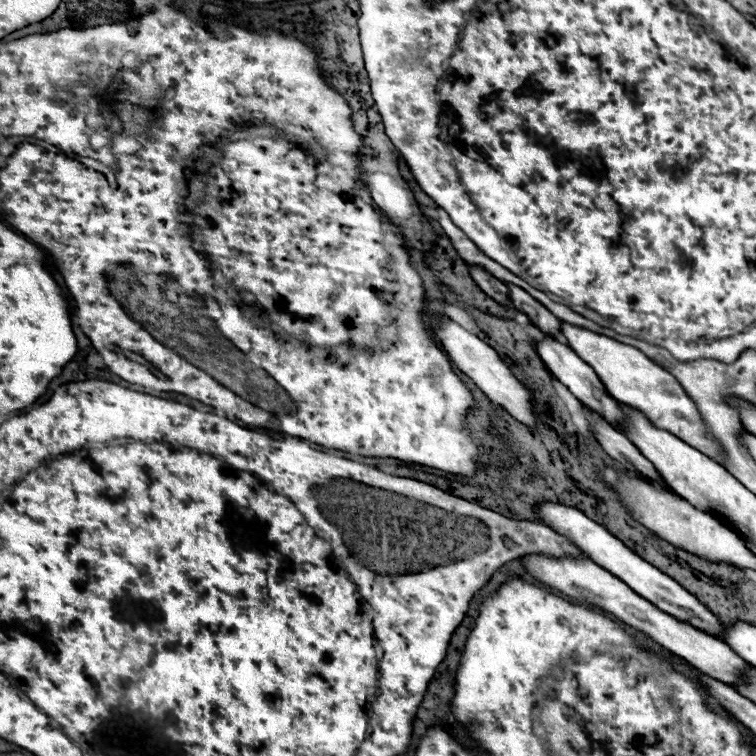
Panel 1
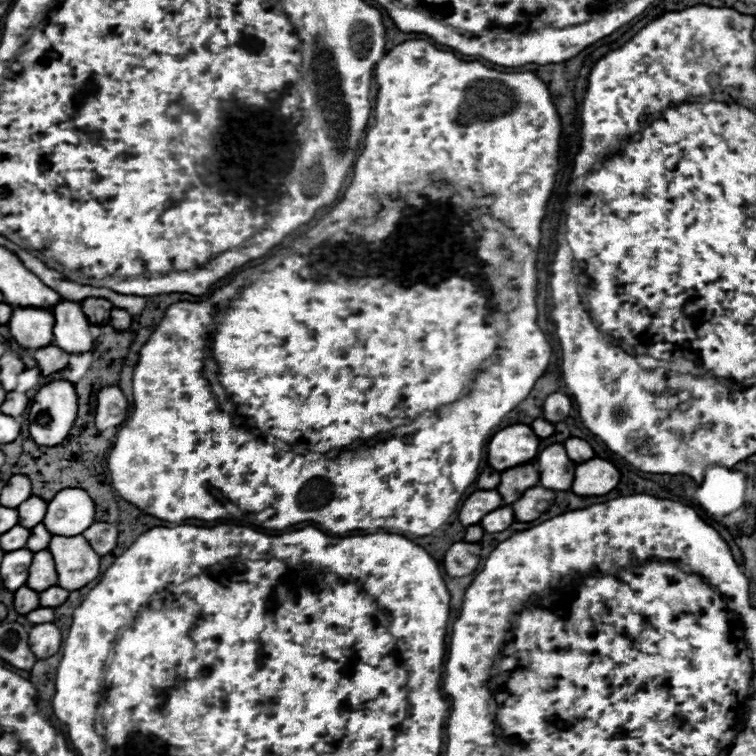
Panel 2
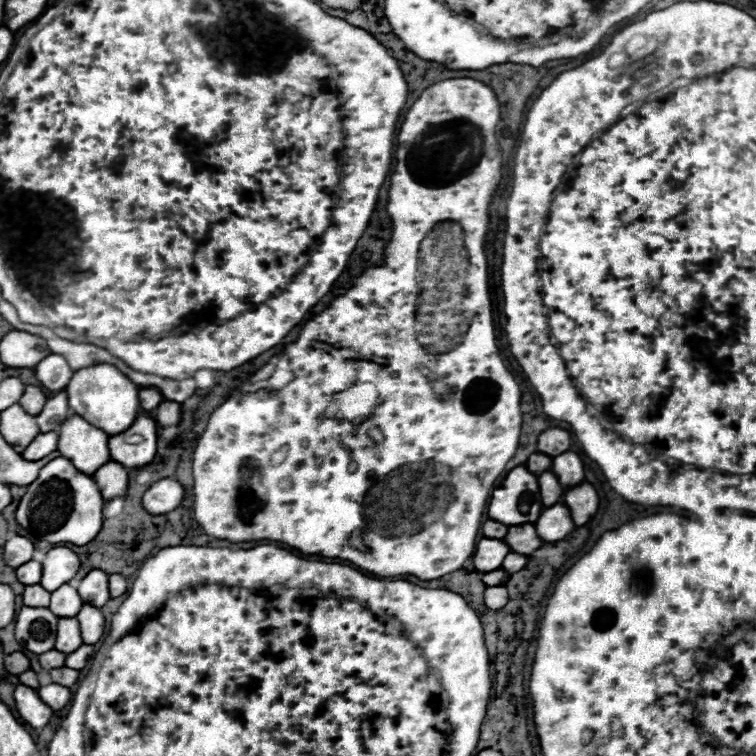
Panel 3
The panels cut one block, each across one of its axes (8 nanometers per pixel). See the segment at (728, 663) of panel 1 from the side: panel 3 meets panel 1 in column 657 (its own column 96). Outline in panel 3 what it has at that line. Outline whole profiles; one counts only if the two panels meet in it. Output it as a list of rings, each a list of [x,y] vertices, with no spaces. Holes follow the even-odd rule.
[[[82,604],[78,612],[78,624],[82,630],[82,640],[86,644],[96,644],[104,634],[104,616],[100,608],[94,608],[90,604]]]

